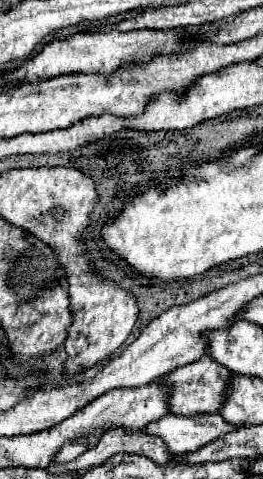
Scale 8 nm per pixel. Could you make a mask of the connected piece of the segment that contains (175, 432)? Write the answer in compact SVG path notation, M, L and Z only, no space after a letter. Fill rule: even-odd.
M168 413L164 415L164 419L156 419L154 423L146 425L146 433L160 435L174 455L194 453L210 441L236 429L240 427L234 423L226 423L226 419L222 419L220 413L206 413L194 417Z

